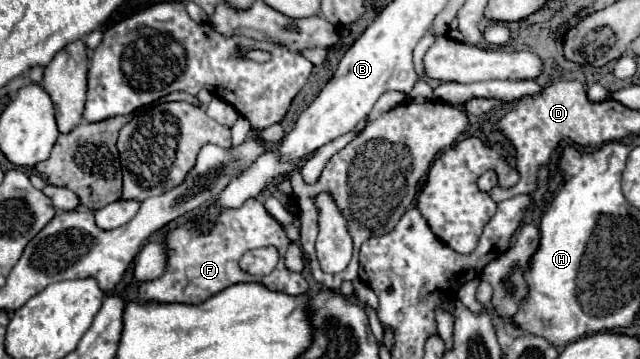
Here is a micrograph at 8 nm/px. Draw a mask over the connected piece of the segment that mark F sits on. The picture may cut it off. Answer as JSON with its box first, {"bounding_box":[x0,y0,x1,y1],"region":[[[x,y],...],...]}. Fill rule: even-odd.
{"bounding_box":[138,198,308,304],"region":[[[256,198],[248,200],[238,210],[222,212],[218,216],[214,228],[206,234],[198,232],[198,226],[180,224],[168,232],[166,240],[170,246],[170,262],[168,262],[166,274],[162,278],[146,282],[138,288],[138,300],[142,304],[150,304],[150,302],[202,304],[204,300],[222,292],[224,288],[228,288],[232,284],[242,284],[242,282],[260,282],[268,290],[284,292],[288,296],[308,294],[308,282],[302,278],[302,274],[292,274],[284,266],[284,254],[286,254],[286,248],[290,246],[290,240],[286,238],[284,228],[266,212],[264,204]],[[262,246],[274,246],[280,252],[280,262],[274,268],[274,272],[268,276],[242,274],[242,270],[238,268],[242,254],[252,250],[252,248],[262,248]]]}

